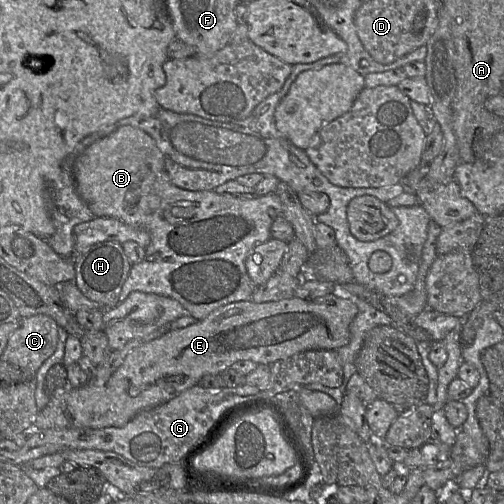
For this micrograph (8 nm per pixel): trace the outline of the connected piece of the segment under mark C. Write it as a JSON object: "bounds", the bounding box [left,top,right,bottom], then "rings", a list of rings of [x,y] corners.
{"bounds":[1,315,58,374],"rings":[[[47,315],[22,318],[19,327],[9,337],[1,359],[36,374],[56,350],[58,328],[58,323]]]}

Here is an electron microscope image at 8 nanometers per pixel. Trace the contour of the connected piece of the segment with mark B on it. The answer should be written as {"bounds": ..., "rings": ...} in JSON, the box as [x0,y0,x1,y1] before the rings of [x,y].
{"bounds":[72,125,282,320],"rings":[[[130,125],[118,126],[111,133],[99,137],[91,144],[72,158],[72,178],[76,191],[84,203],[88,206],[95,217],[116,218],[122,222],[147,230],[150,234],[150,244],[145,248],[144,259],[136,264],[131,265],[129,275],[124,282],[119,303],[123,302],[133,291],[141,291],[146,293],[154,293],[177,300],[189,312],[189,315],[197,320],[201,320],[208,316],[214,310],[228,305],[233,302],[251,300],[256,290],[256,285],[249,277],[245,265],[248,254],[259,244],[271,239],[271,224],[274,219],[282,216],[282,204],[280,198],[275,192],[268,193],[263,196],[254,196],[252,198],[238,198],[234,196],[225,196],[216,193],[214,190],[209,191],[191,191],[185,190],[174,185],[166,171],[163,155],[158,149],[155,141],[146,132]]]}

